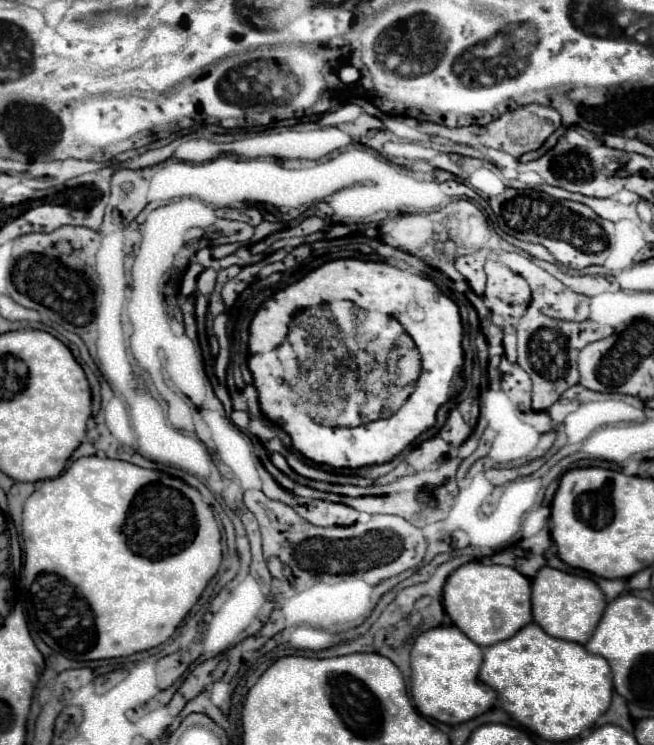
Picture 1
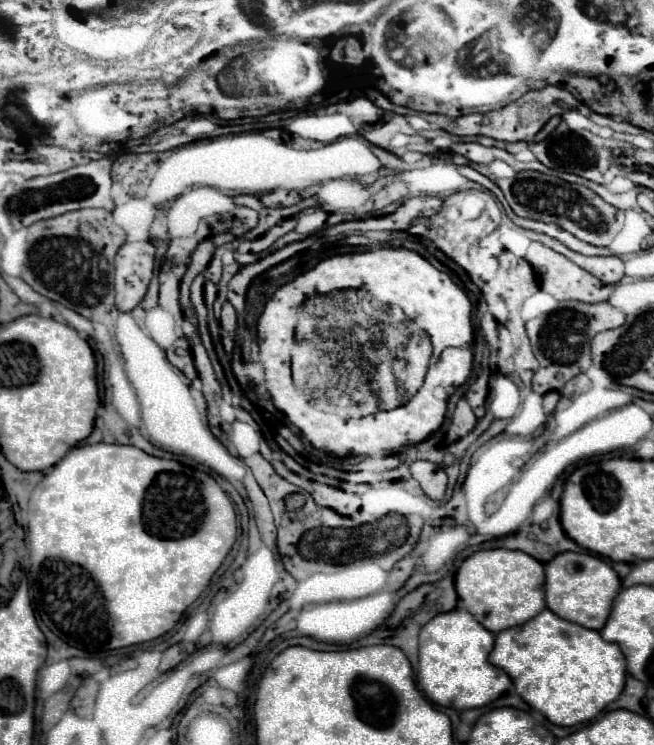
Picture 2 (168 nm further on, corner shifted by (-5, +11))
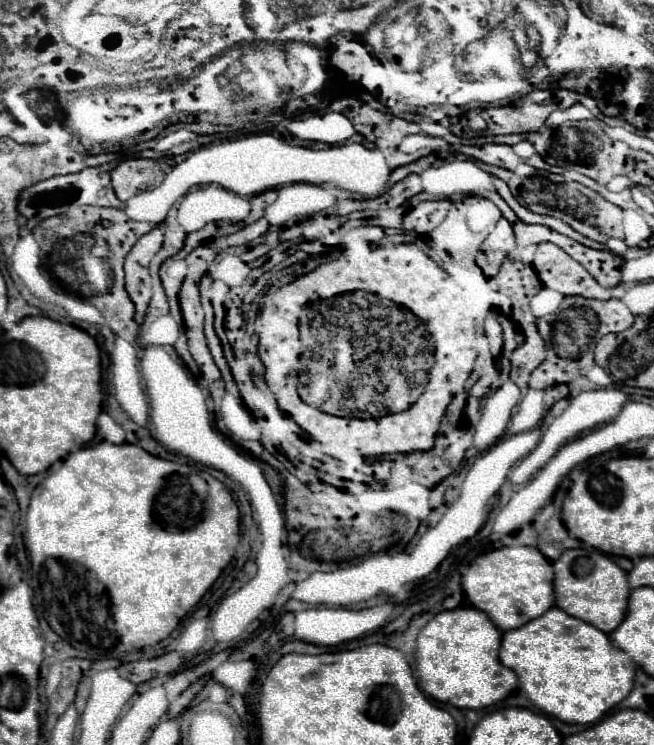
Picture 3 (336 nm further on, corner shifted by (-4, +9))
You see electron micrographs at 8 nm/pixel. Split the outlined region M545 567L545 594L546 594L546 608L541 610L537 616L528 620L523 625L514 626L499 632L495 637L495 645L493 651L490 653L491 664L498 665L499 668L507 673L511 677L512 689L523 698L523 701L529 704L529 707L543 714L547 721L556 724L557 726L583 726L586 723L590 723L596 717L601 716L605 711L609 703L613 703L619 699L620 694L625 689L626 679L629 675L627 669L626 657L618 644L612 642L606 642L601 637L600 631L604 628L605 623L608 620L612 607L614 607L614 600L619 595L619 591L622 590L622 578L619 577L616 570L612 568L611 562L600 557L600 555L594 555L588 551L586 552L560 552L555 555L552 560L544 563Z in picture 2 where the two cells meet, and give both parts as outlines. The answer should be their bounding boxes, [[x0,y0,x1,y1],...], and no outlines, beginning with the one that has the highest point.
[[544,552,622,631],[490,608,629,727]]

